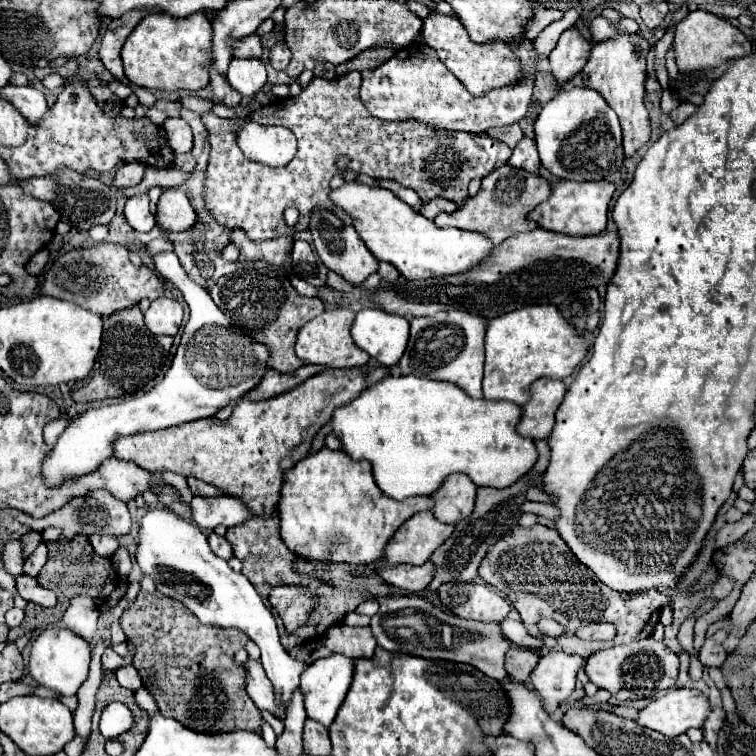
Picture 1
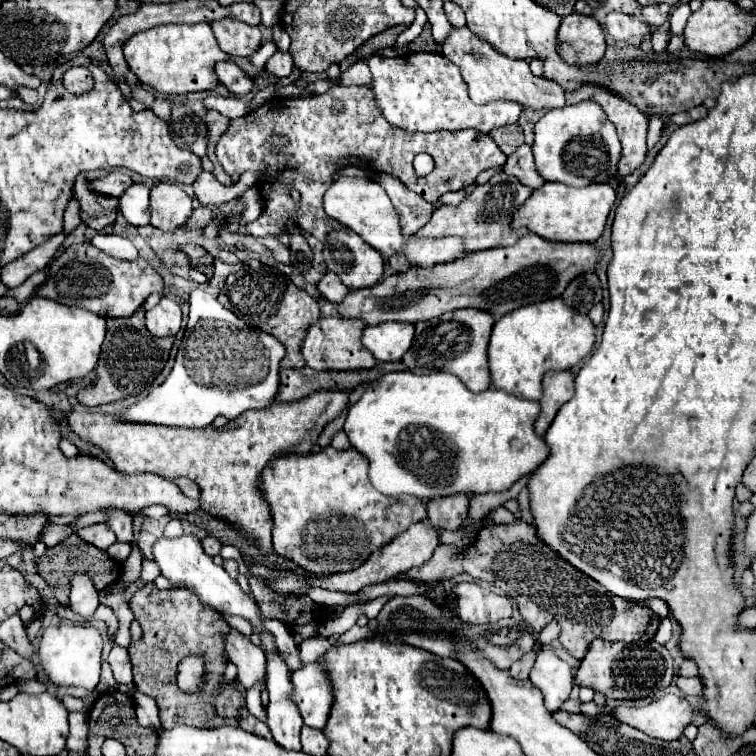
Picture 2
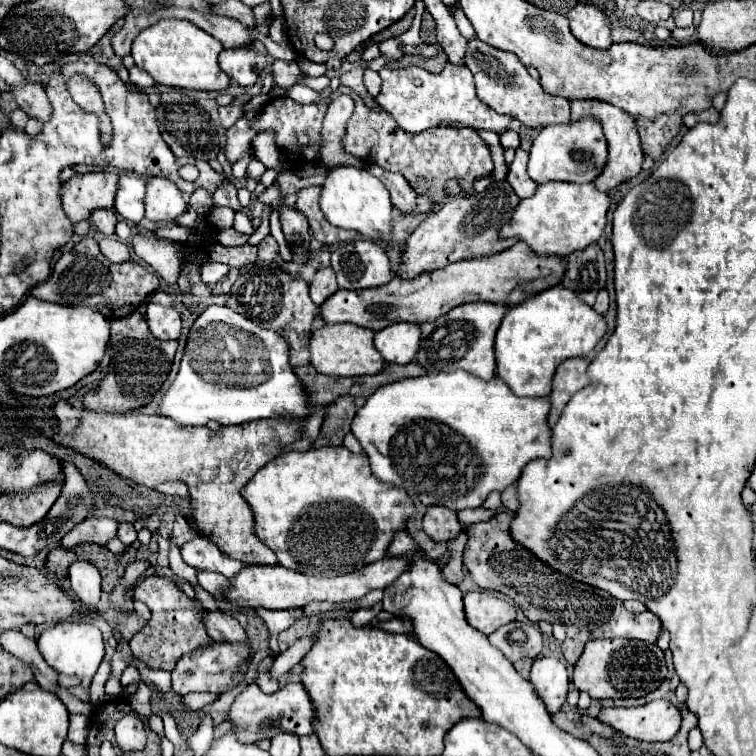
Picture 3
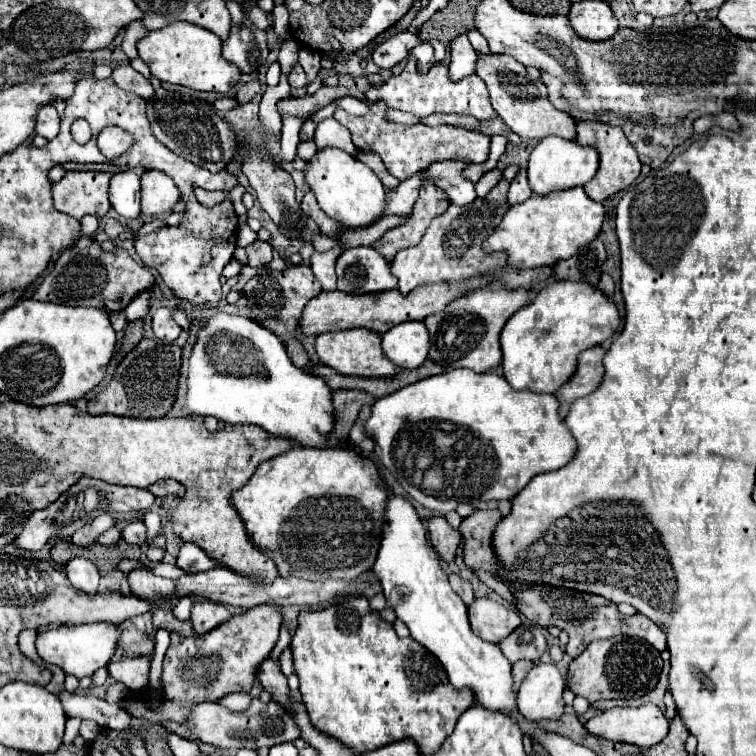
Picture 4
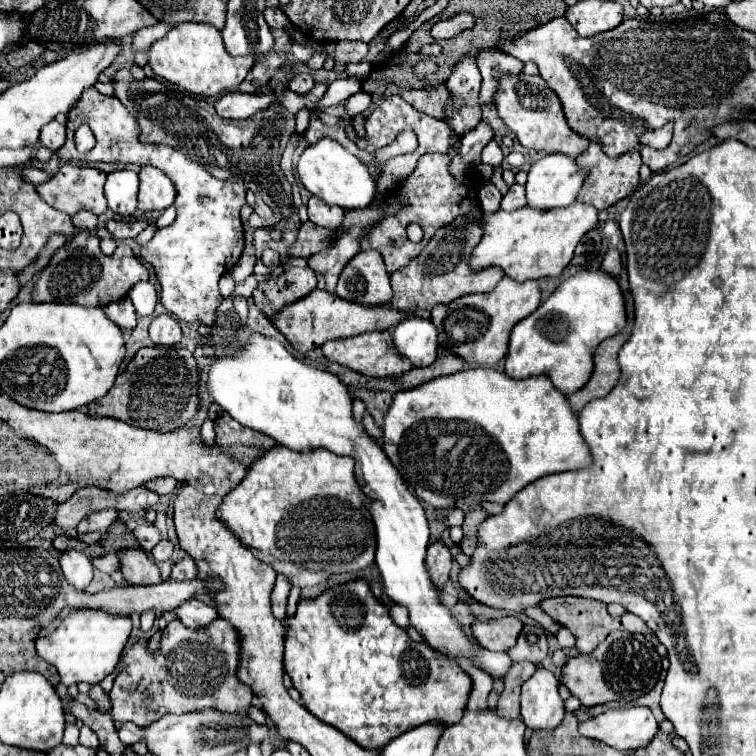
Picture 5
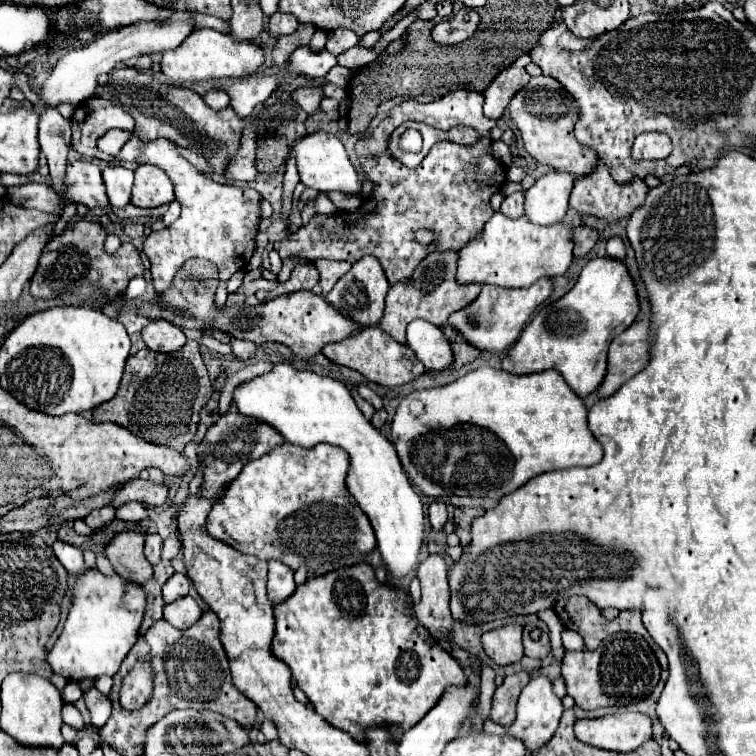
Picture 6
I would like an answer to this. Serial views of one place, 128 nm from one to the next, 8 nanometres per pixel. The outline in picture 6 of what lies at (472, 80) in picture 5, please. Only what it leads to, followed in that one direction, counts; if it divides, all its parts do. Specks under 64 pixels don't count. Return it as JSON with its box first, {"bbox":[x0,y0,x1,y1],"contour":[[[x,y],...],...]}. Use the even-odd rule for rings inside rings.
{"bbox":[274,90,506,284],"contour":[[[468,90],[450,92],[450,94],[442,96],[440,100],[434,100],[432,104],[418,104],[416,100],[406,100],[402,104],[394,106],[392,112],[388,114],[388,118],[384,118],[374,128],[370,138],[362,138],[356,144],[356,154],[358,154],[360,164],[362,164],[364,180],[374,184],[372,194],[368,196],[368,200],[374,202],[376,206],[358,208],[354,212],[338,210],[336,216],[314,216],[296,234],[292,232],[284,240],[276,242],[274,250],[280,254],[282,260],[286,260],[286,258],[302,258],[302,260],[308,260],[308,262],[316,262],[320,258],[326,258],[326,260],[346,260],[346,262],[354,264],[364,256],[374,256],[382,264],[382,270],[384,270],[390,284],[398,284],[398,282],[406,284],[410,280],[414,268],[420,264],[420,260],[424,260],[424,256],[428,256],[432,252],[460,250],[470,238],[474,238],[478,232],[482,232],[484,224],[492,218],[492,206],[488,206],[490,196],[500,192],[502,184],[506,182],[506,168],[500,164],[500,160],[496,160],[492,156],[492,152],[488,152],[488,148],[492,146],[492,138],[488,136],[488,132],[496,126],[496,120],[486,118],[484,112],[482,112],[482,106],[484,106],[484,96],[478,94],[478,92],[468,92]],[[408,120],[422,122],[422,124],[428,124],[428,126],[438,128],[438,130],[448,130],[452,126],[466,124],[466,126],[476,128],[482,138],[474,146],[460,146],[460,144],[454,144],[454,142],[434,144],[432,150],[424,156],[420,166],[406,168],[396,158],[388,156],[388,140],[390,140],[392,132],[400,124],[404,124]],[[420,228],[432,230],[436,234],[438,242],[432,244],[432,246],[420,246],[416,242],[416,238],[414,238],[414,232],[420,230]]]}

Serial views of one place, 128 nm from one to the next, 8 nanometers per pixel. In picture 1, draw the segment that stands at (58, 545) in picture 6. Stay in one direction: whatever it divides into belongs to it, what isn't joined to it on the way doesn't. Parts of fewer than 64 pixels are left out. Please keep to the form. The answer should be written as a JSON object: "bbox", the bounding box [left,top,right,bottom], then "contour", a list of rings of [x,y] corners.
{"bbox":[62,596,98,642],"contour":[[[74,596],[62,618],[66,628],[80,634],[88,642],[92,642],[94,638],[96,620],[98,620],[98,608],[90,596]]]}

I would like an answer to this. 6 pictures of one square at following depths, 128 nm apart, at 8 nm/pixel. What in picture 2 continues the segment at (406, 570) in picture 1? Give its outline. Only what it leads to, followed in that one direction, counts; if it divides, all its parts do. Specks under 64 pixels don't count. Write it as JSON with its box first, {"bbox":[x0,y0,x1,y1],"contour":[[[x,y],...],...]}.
{"bbox":[406,520,660,660],"contour":[[[522,520],[512,524],[492,524],[492,528],[484,528],[484,532],[480,532],[480,540],[476,540],[476,544],[468,548],[468,552],[460,552],[460,548],[448,548],[440,544],[432,558],[424,566],[406,572],[408,578],[418,582],[432,582],[466,572],[474,580],[494,584],[496,588],[518,600],[518,610],[534,632],[540,632],[550,620],[558,620],[562,626],[562,634],[558,640],[576,660],[584,658],[588,644],[594,638],[612,642],[650,640],[654,638],[660,624],[660,616],[654,614],[650,608],[636,606],[624,598],[610,594],[604,586],[562,560],[552,548],[538,540],[536,528]]]}

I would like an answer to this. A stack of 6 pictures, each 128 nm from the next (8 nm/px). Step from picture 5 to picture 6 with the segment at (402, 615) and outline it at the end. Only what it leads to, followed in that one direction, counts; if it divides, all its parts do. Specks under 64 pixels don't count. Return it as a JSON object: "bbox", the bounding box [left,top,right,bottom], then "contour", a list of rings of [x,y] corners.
{"bbox":[414,556,452,640],"contour":[[[428,556],[420,568],[418,578],[422,586],[422,598],[414,604],[414,616],[436,640],[452,638],[452,616],[448,608],[448,566],[442,556]]]}

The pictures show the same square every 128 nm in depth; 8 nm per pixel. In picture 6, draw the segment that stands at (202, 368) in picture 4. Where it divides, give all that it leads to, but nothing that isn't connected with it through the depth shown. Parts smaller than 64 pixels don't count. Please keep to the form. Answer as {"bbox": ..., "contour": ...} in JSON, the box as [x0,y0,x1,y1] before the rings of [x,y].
{"bbox":[232,362,424,580],"contour":[[[278,362],[272,372],[236,386],[232,400],[240,414],[270,424],[286,438],[286,442],[302,448],[314,448],[316,444],[326,442],[346,450],[350,458],[348,476],[352,476],[346,478],[346,488],[370,518],[390,576],[400,580],[414,574],[412,570],[418,564],[418,552],[424,540],[420,496],[414,492],[406,472],[402,470],[394,446],[370,424],[370,420],[364,418],[342,382],[314,372],[300,372],[286,362]]]}

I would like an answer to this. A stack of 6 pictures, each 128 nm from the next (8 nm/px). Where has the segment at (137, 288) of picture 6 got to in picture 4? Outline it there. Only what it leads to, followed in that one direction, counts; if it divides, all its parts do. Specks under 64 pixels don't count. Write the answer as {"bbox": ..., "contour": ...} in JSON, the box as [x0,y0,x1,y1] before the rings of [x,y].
{"bbox":[124,290,152,322],"contour":[[[144,290],[126,306],[124,312],[130,322],[138,318],[146,318],[146,314],[150,312],[150,296],[152,296],[152,290]]]}

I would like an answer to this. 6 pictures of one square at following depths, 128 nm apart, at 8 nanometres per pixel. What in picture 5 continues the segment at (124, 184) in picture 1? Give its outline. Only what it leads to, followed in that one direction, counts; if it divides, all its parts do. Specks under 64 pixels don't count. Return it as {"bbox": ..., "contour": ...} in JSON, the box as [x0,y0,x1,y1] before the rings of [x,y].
{"bbox":[38,166,106,216],"contour":[[[62,166],[48,182],[38,184],[40,198],[56,210],[76,214],[78,210],[90,210],[96,216],[104,214],[104,180],[106,174],[88,166]]]}

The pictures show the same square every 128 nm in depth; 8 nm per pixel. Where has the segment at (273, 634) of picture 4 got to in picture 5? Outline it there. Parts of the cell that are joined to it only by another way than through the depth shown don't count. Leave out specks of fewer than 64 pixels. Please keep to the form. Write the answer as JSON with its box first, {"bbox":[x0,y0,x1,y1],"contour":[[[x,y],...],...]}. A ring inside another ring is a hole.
{"bbox":[110,576,290,728],"contour":[[[276,576],[276,584],[272,590],[272,612],[278,620],[282,620],[286,616],[286,602],[288,602],[288,594],[290,594],[290,582],[286,576]],[[216,618],[200,630],[190,630],[180,624],[180,620],[172,620],[162,630],[160,648],[156,652],[148,646],[132,644],[120,658],[120,674],[114,678],[110,690],[114,726],[134,722],[144,728],[164,714],[184,714],[200,708],[246,714],[252,702],[252,690],[236,676],[238,650],[238,634],[222,618]],[[210,652],[216,652],[216,656]]]}

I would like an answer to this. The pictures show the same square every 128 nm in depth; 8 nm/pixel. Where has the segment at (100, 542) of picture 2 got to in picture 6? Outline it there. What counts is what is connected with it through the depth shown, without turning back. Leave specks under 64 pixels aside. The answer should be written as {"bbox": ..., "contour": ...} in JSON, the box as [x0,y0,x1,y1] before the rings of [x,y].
{"bbox":[84,506,114,530],"contour":[[[102,506],[102,508],[98,508],[98,510],[92,510],[92,512],[84,518],[84,522],[86,522],[90,528],[94,528],[94,530],[110,524],[112,520],[114,520],[114,510],[112,510],[110,506]]]}

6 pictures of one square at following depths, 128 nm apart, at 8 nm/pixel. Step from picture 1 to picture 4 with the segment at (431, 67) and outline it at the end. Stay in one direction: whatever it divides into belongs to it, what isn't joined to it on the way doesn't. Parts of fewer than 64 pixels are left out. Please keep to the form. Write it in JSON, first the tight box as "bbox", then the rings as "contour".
{"bbox":[364,56,496,120],"contour":[[[412,56],[406,64],[406,68],[402,70],[400,76],[392,76],[386,84],[368,90],[364,94],[364,100],[374,104],[378,100],[384,100],[390,108],[396,110],[404,110],[404,112],[412,112],[416,116],[428,116],[434,112],[444,112],[444,114],[466,114],[466,116],[474,116],[478,120],[490,120],[492,116],[496,116],[494,108],[490,106],[490,98],[486,92],[486,84],[474,74],[464,78],[462,82],[452,82],[448,78],[448,66],[444,64],[434,64],[430,68],[428,74],[420,74],[416,68],[416,58]]]}

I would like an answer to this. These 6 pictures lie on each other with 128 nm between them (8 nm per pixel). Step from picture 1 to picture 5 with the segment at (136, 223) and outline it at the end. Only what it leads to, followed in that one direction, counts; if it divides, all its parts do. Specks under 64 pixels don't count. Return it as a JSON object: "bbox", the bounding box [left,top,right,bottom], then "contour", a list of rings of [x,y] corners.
{"bbox":[104,170,138,216],"contour":[[[134,170],[110,172],[104,186],[108,208],[120,216],[132,216],[138,196],[138,174]]]}

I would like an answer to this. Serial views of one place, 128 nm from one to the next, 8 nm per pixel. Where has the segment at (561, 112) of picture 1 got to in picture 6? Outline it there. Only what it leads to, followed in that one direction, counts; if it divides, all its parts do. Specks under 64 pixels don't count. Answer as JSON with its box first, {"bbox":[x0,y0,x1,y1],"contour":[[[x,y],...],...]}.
{"bbox":[524,172,574,226],"contour":[[[548,172],[526,192],[524,210],[532,224],[552,226],[566,216],[574,180],[566,172]]]}

